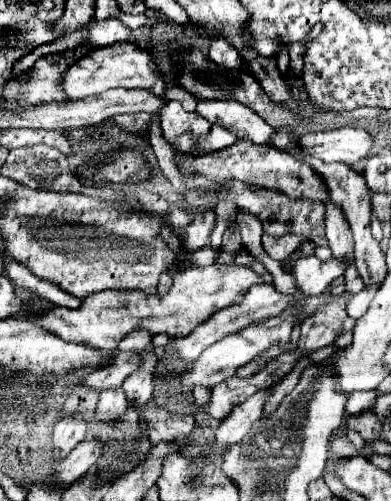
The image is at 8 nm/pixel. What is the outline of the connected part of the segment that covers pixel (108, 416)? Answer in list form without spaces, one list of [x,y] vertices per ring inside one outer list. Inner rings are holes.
[[[121,388],[103,390],[99,394],[99,402],[97,402],[97,408],[95,408],[95,420],[99,420],[99,422],[121,420],[125,416],[127,408],[129,408],[129,402],[127,402]]]

